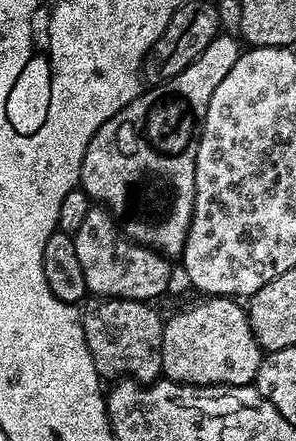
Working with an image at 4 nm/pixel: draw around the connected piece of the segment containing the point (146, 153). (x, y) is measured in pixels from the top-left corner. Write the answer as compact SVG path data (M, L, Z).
M226 34L219 36L180 74L176 74L165 84L151 87L150 92L143 91L136 99L130 101L124 110L120 110L88 142L88 150L84 154L84 162L80 170L80 187L95 205L107 209L118 221L122 232L130 240L150 248L167 258L178 258L186 245L186 235L192 222L194 195L196 194L196 150L200 125L208 102L212 98L212 90L220 86L220 82L236 66L240 55L239 41Z

